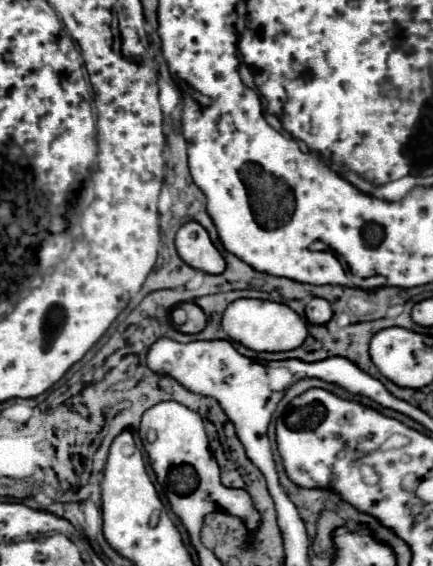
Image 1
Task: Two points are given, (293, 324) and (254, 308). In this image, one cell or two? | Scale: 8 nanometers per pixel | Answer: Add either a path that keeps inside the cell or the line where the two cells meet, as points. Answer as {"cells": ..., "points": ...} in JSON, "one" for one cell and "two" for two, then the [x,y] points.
{"cells":"one","points":[[272,316]]}

